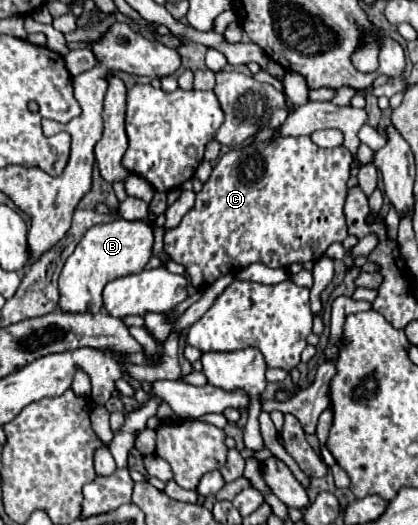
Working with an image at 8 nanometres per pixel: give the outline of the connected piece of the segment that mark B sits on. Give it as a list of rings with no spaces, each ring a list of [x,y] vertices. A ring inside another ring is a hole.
[[[116,219],[114,223],[94,225],[92,229],[86,231],[76,251],[66,259],[62,267],[58,279],[60,289],[58,307],[64,313],[100,313],[104,285],[118,277],[140,273],[146,267],[148,259],[152,257],[152,245],[154,233],[152,227],[144,221]]]

